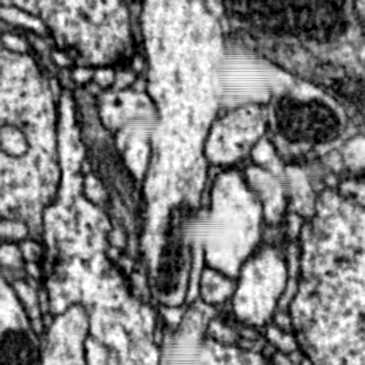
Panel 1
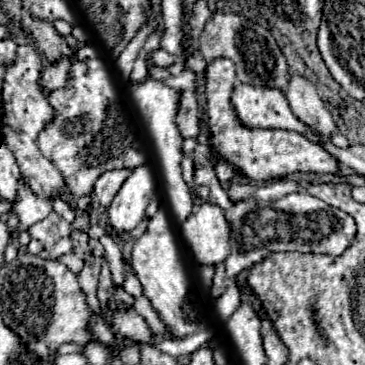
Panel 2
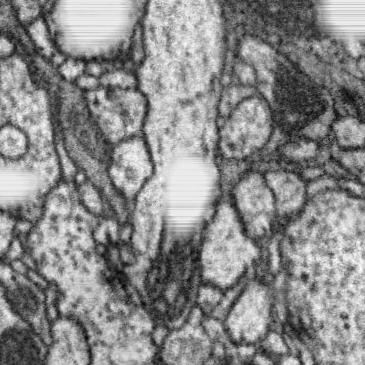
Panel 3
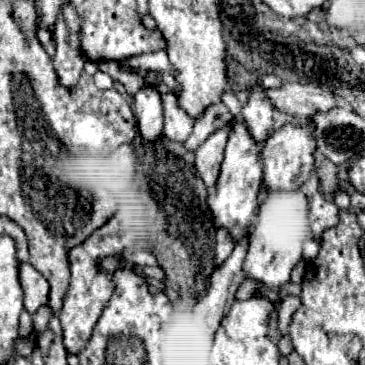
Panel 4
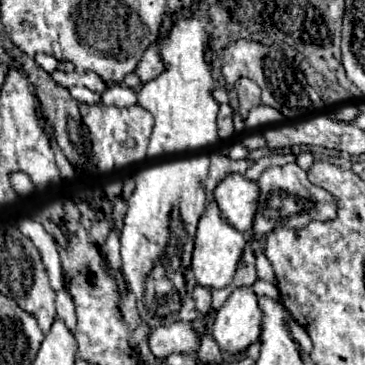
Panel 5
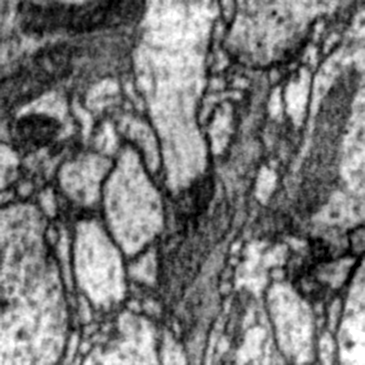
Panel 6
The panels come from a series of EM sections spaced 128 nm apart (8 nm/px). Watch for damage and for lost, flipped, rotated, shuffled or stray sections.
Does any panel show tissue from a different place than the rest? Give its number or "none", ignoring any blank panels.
none

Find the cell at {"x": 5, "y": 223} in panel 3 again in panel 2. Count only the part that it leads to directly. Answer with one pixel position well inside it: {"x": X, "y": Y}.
{"x": 1, "y": 170}

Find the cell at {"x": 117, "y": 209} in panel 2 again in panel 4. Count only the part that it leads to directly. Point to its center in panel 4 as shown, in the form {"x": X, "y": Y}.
{"x": 148, "y": 108}

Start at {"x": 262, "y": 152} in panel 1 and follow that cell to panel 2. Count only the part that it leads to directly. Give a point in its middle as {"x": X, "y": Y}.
{"x": 299, "y": 222}

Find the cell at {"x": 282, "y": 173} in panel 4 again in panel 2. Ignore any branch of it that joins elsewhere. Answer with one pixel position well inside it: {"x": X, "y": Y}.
{"x": 207, "y": 231}

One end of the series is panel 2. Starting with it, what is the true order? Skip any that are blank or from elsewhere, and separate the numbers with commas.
2, 5, 3, 1, 6, 4

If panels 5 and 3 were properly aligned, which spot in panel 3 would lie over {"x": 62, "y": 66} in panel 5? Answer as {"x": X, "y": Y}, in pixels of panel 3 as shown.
{"x": 58, "y": 49}

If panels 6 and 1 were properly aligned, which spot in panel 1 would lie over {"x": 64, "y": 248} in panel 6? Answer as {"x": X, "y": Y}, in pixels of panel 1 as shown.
{"x": 300, "y": 248}

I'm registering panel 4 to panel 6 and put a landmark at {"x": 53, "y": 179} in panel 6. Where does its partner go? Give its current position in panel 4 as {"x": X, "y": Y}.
{"x": 311, "y": 179}

